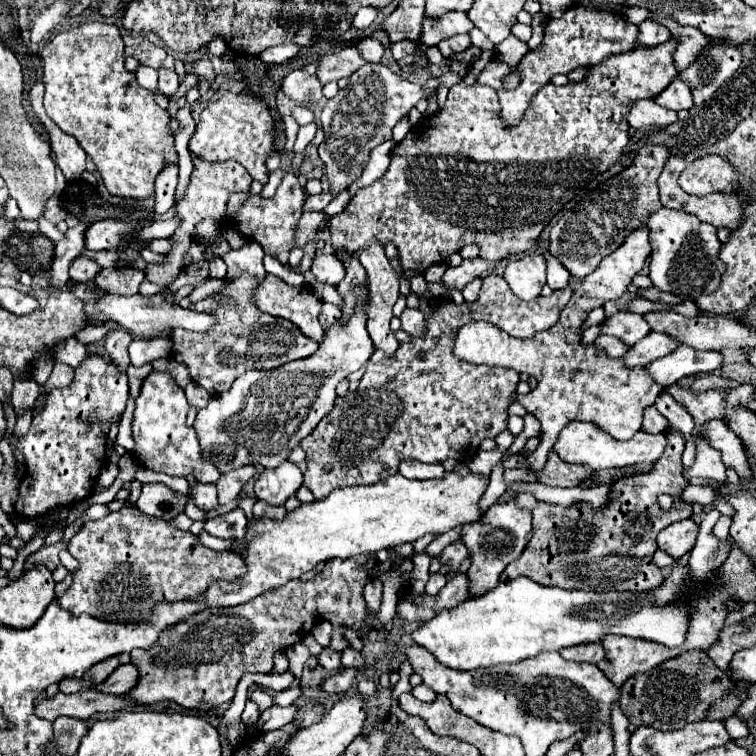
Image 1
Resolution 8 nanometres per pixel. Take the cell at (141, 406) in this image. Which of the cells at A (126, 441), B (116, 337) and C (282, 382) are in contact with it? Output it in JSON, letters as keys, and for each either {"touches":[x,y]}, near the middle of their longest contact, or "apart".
{"A":{"touches":[131,426]},"B":"apart","C":{"touches":[203,451]}}

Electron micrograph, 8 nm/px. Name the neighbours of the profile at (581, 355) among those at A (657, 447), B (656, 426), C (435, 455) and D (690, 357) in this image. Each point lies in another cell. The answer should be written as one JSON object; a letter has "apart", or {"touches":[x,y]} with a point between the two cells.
{"A":{"touches":[597,428]},"B":{"touches":[643,411]},"C":{"touches":[507,333]},"D":{"touches":[652,378]}}

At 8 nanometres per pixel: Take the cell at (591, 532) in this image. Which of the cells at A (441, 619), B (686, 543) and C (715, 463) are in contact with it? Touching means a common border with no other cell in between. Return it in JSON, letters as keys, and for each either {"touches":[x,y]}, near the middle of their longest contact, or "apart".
{"A":{"touches":[573,589]},"B":{"touches":[668,526]},"C":{"touches":[683,477]}}

